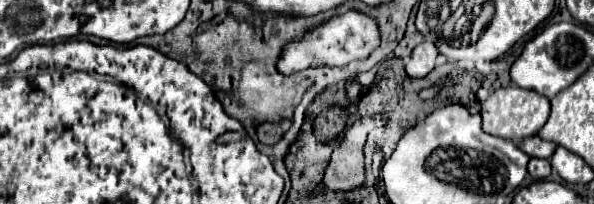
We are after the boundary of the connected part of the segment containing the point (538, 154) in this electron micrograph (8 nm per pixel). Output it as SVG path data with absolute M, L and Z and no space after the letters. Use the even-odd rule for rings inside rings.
M539 136L523 138L523 140L517 142L517 146L519 146L525 154L529 154L529 156L533 156L533 158L551 158L553 152L555 152L555 148L557 148L555 142L547 142L547 140L543 140L543 138L539 138Z

